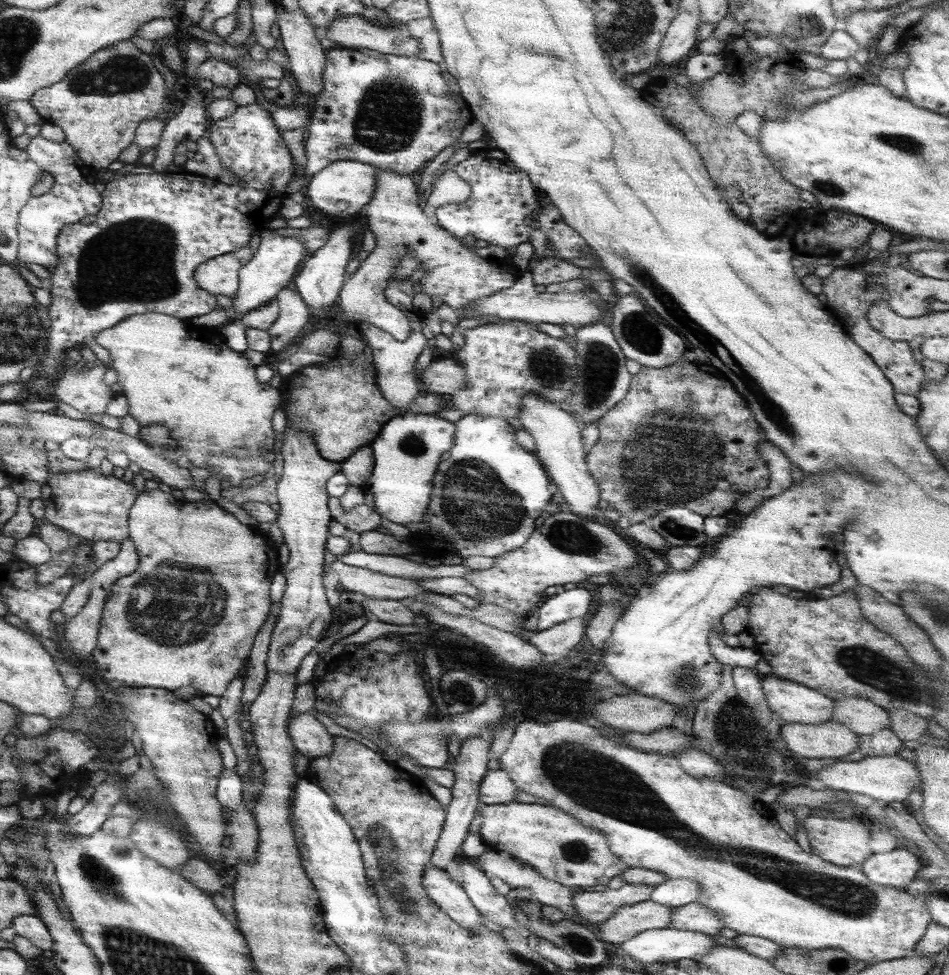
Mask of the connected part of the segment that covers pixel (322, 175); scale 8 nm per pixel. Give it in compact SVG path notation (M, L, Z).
M337 160L313 175L306 190L308 200L318 210L332 214L332 216L339 216L342 219L350 215L355 216L372 200L378 173L379 169L375 166L360 161Z

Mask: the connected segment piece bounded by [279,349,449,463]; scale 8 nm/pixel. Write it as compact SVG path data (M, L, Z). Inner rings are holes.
M336 350L329 361L321 365L305 366L282 377L279 391L283 394L282 410L306 429L314 439L319 453L330 463L342 463L357 449L370 445L382 427L393 418L407 412L428 413L449 408L444 396L420 391L406 408L396 408L389 403L377 385L377 372L364 353L351 358Z

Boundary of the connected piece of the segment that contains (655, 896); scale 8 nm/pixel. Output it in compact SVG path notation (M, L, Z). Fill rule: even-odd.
M666 879L662 884L653 887L649 899L652 902L680 908L690 904L699 896L699 884L692 879Z

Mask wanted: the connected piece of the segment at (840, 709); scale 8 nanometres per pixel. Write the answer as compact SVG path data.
M850 697L833 701L833 720L847 726L857 735L868 736L890 728L888 711L869 700Z

